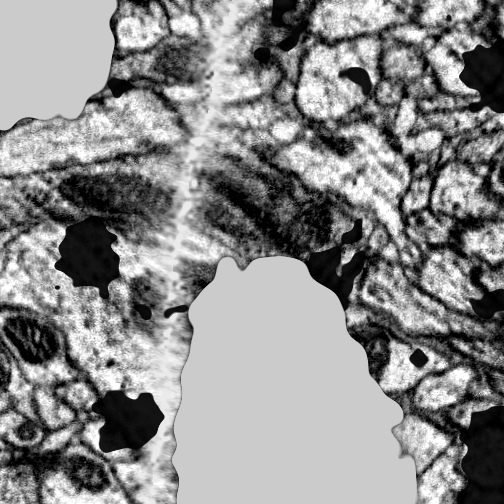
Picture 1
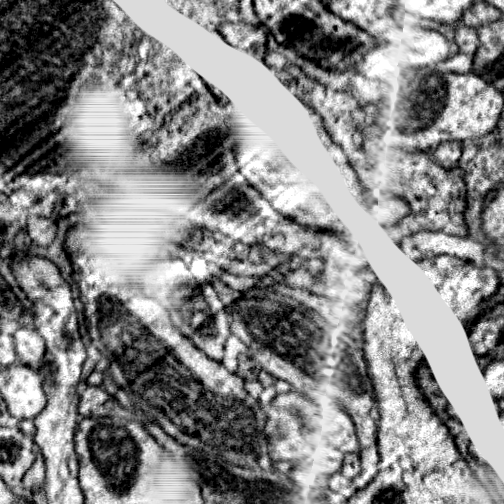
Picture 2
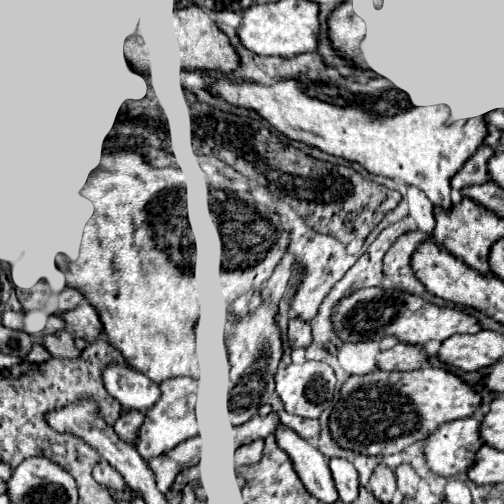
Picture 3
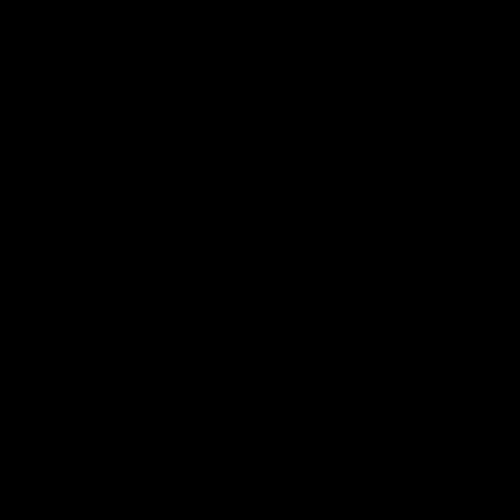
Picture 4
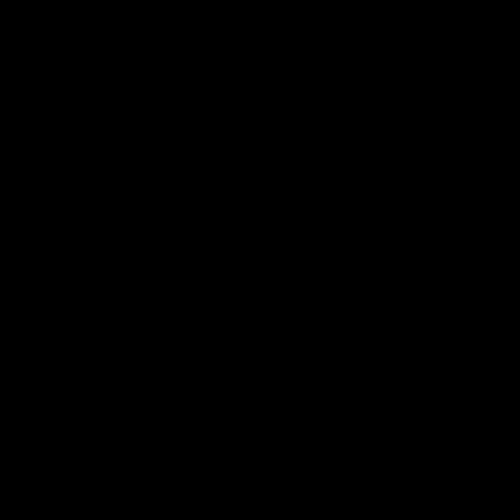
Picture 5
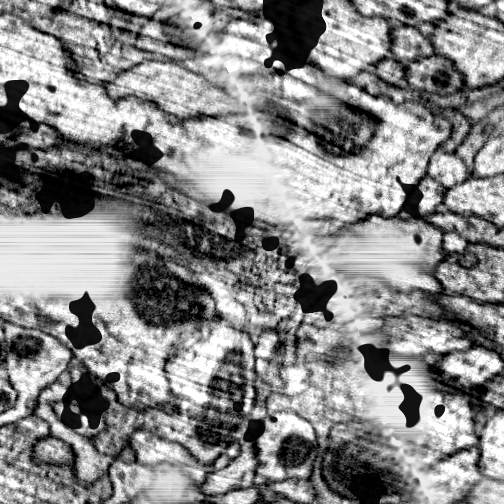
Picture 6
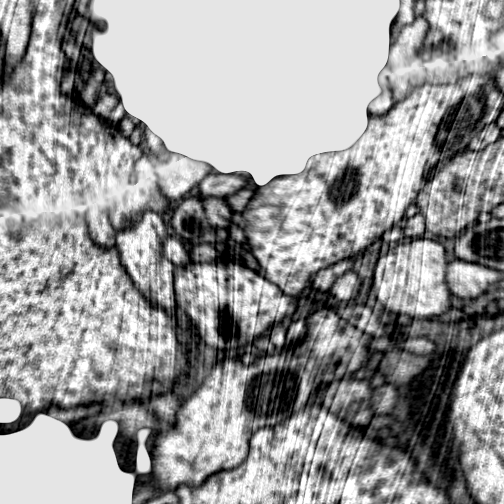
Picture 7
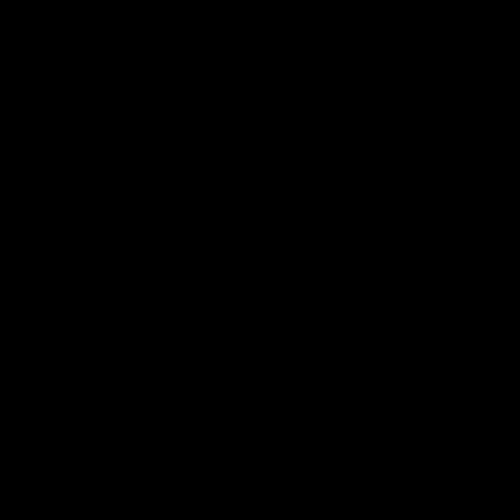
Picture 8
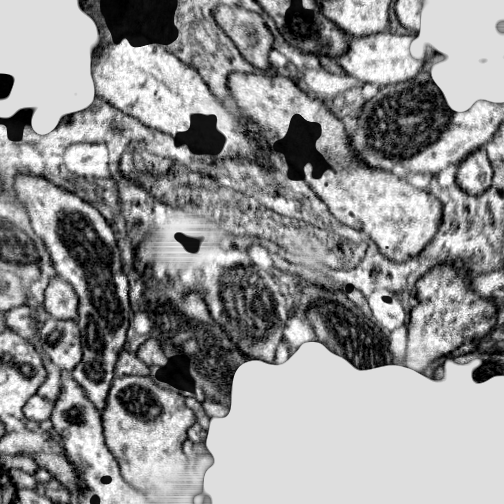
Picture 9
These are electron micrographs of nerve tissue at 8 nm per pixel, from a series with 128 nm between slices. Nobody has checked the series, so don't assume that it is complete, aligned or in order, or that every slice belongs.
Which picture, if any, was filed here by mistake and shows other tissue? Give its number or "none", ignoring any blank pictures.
7

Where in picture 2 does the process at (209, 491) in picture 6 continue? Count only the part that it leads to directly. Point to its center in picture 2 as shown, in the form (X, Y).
(292, 433)

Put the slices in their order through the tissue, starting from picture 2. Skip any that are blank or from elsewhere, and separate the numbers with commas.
2, 9, 6, 3, 1

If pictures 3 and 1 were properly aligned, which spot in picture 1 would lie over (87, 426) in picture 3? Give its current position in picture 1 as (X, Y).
(96, 496)

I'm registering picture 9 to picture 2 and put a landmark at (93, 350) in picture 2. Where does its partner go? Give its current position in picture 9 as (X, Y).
(134, 322)

